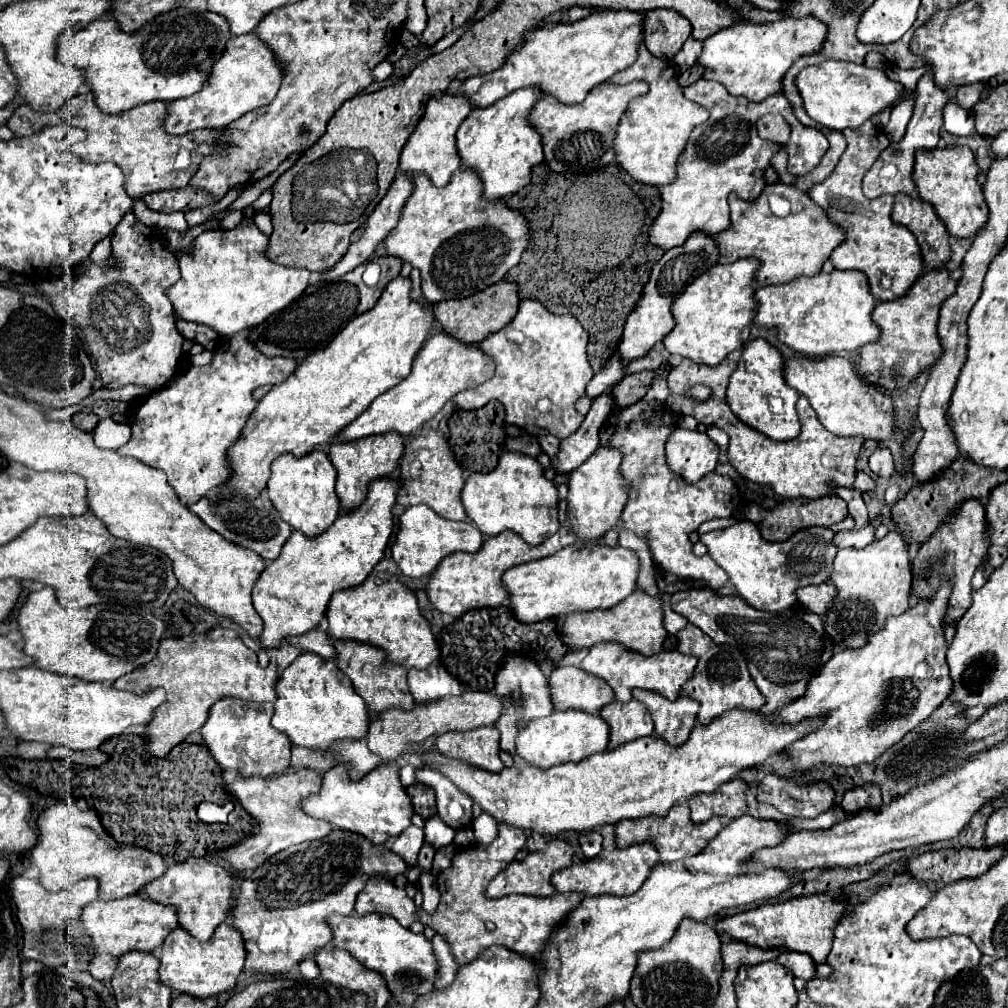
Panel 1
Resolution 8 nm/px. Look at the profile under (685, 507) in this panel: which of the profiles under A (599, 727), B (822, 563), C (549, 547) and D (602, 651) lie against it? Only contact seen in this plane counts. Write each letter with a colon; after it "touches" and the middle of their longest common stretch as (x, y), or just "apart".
A: apart
B: touches (720, 566)
C: apart
D: apart

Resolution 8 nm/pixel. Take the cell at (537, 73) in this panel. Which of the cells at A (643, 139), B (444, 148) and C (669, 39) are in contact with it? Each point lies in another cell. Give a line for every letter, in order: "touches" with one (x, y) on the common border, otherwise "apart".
A: touches (629, 65)
B: touches (461, 94)
C: touches (643, 27)

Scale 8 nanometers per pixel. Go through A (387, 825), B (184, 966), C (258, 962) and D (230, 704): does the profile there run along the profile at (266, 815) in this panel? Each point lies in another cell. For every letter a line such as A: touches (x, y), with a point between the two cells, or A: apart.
A: touches (311, 815)
B: apart
C: touches (290, 846)
D: touches (266, 777)

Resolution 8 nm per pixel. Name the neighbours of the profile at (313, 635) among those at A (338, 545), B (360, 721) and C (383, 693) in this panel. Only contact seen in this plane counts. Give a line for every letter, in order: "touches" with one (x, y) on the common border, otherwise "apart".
A: touches (301, 633)
B: touches (319, 655)
C: touches (334, 648)

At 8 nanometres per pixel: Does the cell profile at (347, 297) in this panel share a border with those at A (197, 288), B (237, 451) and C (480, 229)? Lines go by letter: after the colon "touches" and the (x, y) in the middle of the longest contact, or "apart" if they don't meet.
A: touches (285, 307)
B: touches (353, 317)
C: touches (396, 257)

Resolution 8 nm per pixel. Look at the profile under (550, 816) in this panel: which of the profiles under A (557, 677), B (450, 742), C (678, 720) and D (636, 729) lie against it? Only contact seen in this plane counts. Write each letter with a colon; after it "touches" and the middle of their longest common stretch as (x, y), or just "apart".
A: apart
B: touches (466, 761)
C: touches (671, 743)
D: touches (630, 741)

